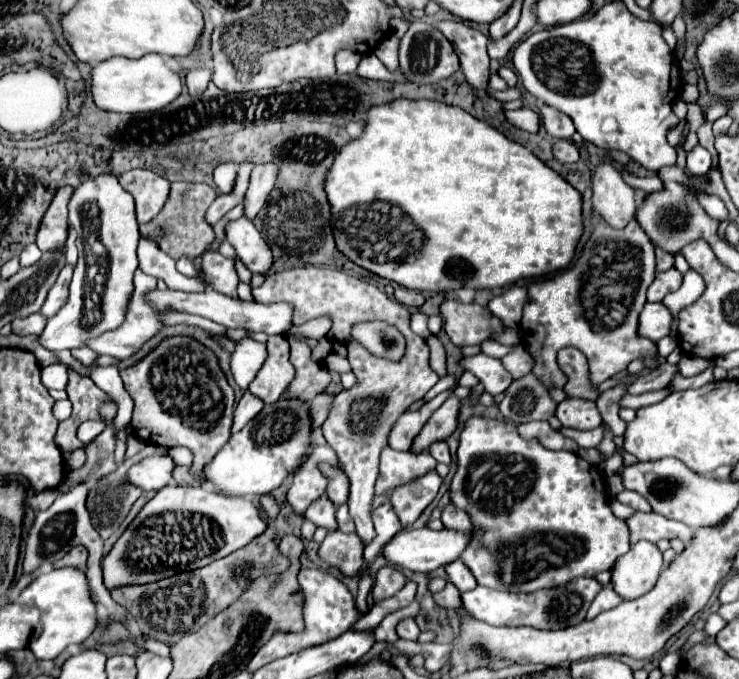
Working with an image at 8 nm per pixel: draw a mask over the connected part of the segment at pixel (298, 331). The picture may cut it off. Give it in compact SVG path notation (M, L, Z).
M327 316L311 320L303 324L302 326L293 326L290 329L290 334L303 337L305 339L319 340L326 336L331 328L331 320Z

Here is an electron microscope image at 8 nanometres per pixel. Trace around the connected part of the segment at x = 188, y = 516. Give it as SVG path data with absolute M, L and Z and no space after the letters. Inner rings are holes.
M164 486L156 492L152 500L144 504L138 516L128 524L124 534L116 540L112 550L104 556L102 560L104 586L110 592L122 586L146 586L180 572L204 568L210 562L220 560L230 552L246 546L252 538L264 532L264 528L266 528L266 520L260 516L260 510L244 498L230 498L214 490L194 488L194 486Z

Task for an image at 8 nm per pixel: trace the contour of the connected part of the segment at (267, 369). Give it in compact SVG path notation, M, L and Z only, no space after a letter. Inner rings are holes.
M270 336L268 360L250 384L250 394L260 398L264 404L272 404L290 386L294 368L290 364L290 344L286 336Z

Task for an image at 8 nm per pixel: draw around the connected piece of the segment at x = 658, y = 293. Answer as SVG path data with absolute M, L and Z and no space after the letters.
M670 268L666 272L658 272L654 282L648 288L648 302L660 302L666 294L678 290L682 284L682 274L676 268Z

